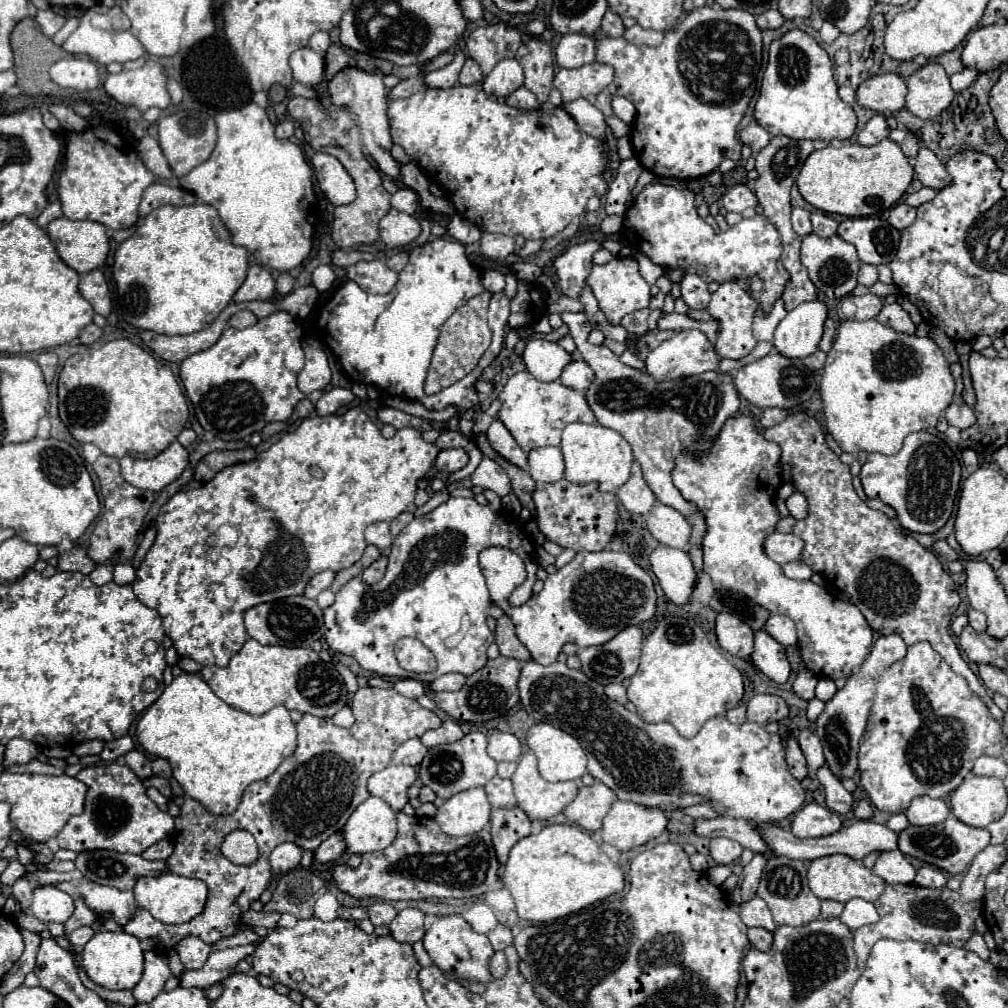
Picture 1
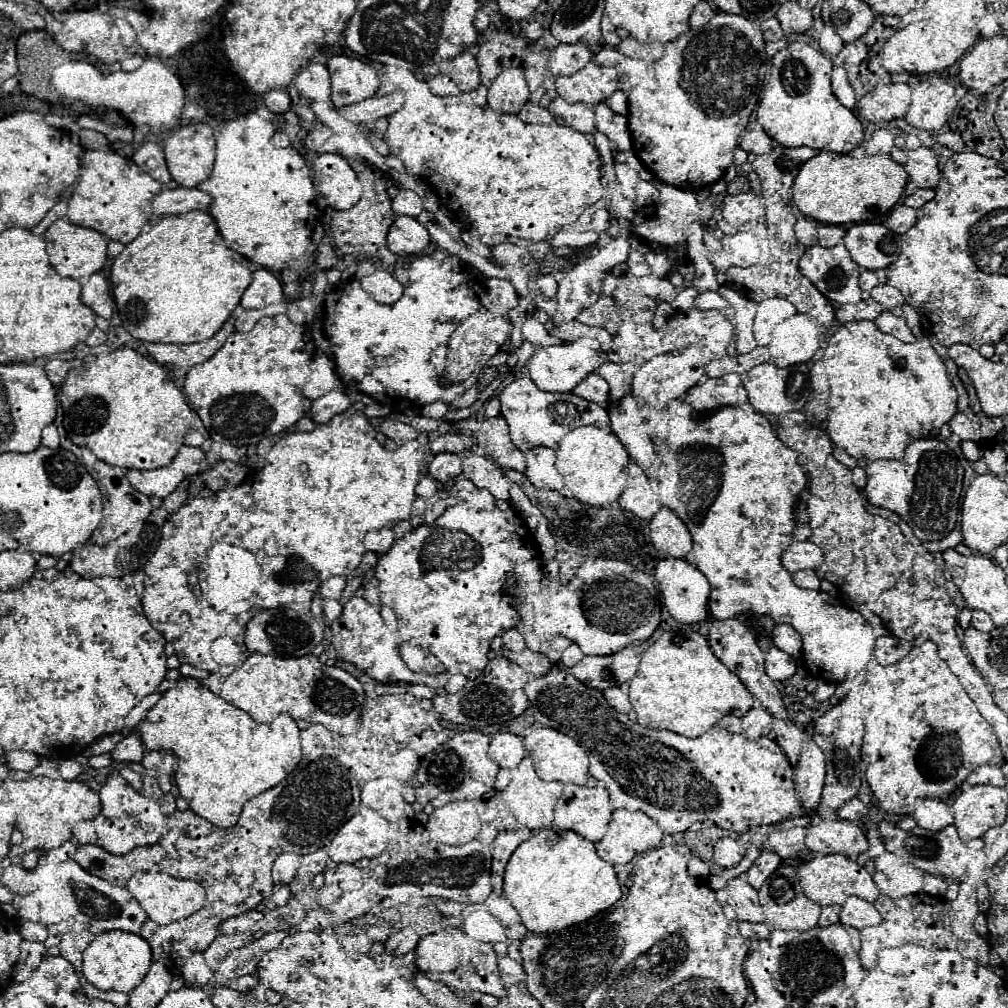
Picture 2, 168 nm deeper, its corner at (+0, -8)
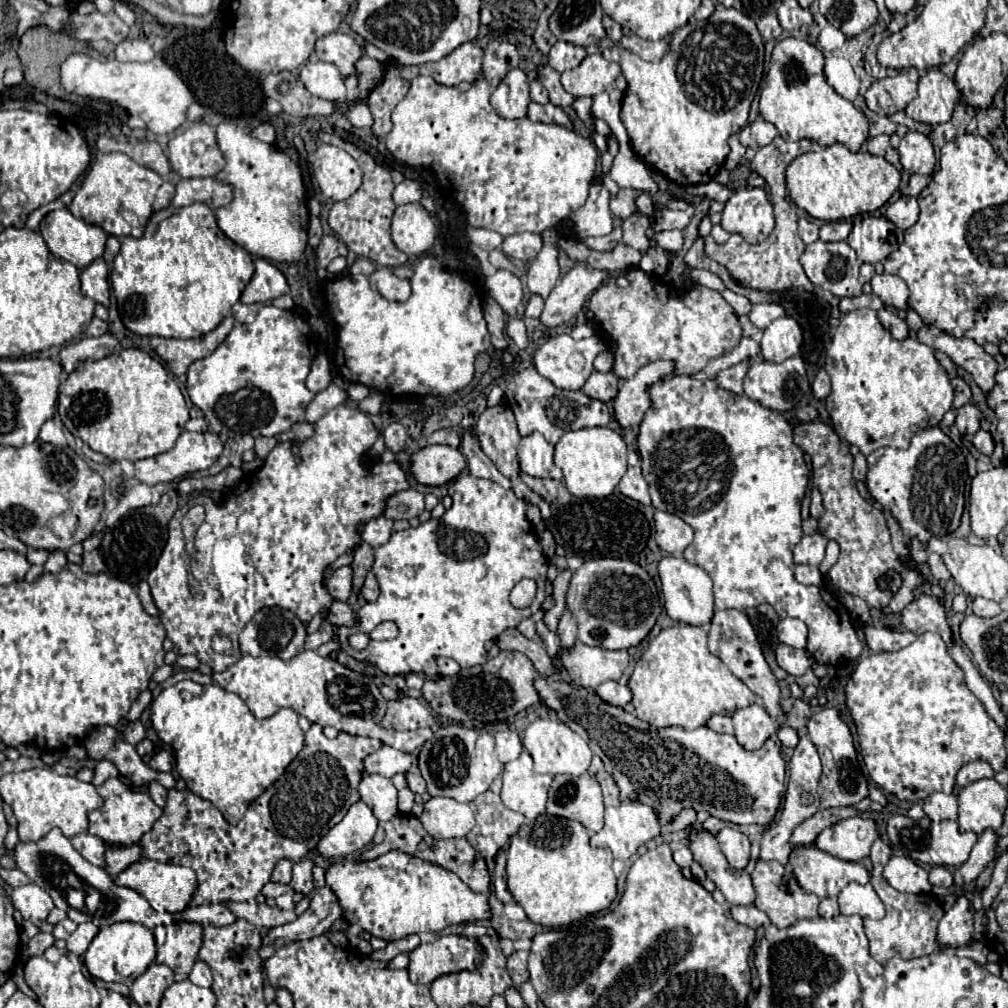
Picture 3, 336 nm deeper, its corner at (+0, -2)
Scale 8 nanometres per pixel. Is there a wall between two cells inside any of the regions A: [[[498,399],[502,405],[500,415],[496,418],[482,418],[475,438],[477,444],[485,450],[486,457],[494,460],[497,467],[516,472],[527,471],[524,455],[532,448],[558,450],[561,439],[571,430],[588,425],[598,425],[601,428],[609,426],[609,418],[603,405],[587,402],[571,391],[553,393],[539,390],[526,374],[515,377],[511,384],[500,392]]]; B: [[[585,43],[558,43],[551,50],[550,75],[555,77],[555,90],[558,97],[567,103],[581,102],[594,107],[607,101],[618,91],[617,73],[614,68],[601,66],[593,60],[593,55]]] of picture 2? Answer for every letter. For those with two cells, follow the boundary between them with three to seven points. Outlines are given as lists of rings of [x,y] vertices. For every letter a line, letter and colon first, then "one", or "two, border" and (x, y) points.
A: two, border (501, 414), (507, 426), (510, 441), (524, 454)
B: two, border (593, 60), (589, 61), (575, 73), (557, 75), (555, 77)

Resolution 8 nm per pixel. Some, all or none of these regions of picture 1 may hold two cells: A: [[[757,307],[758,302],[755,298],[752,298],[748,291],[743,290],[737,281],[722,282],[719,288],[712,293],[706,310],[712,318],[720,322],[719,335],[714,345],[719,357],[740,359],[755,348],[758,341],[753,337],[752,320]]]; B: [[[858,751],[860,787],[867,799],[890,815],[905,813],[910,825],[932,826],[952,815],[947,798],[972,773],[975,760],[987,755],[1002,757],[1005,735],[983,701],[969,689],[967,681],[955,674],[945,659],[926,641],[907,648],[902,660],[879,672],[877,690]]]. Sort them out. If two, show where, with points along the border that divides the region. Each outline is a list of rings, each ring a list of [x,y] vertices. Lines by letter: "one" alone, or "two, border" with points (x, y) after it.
A: one
B: two, border (944, 799), (926, 794), (918, 795), (909, 804), (905, 812)

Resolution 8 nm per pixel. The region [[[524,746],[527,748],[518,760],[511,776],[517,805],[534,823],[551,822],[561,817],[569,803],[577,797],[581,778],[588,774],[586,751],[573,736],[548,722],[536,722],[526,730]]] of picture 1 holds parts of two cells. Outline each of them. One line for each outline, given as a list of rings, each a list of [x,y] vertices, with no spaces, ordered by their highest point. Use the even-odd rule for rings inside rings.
[[[536,722],[526,730],[524,746],[537,757],[538,772],[548,782],[578,781],[588,774],[586,751],[573,736],[548,722]]]
[[[525,750],[522,753],[521,759],[518,760],[518,763],[515,765],[517,765],[517,768],[510,779],[513,783],[515,799],[518,807],[521,808],[534,823],[537,823],[537,820],[543,820],[541,823],[551,822],[557,819],[553,818],[553,816],[557,816],[557,814],[558,817],[561,817],[564,808],[577,797],[580,782],[548,782],[548,780],[543,779],[538,772],[537,757],[535,757],[532,751]]]

